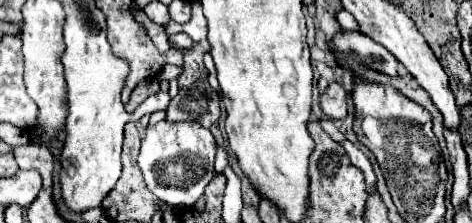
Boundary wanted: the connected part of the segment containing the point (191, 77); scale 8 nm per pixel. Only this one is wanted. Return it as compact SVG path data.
M202 41L198 45L194 45L192 49L184 51L184 73L178 77L178 97L170 101L168 109L166 109L166 121L200 121L200 125L204 125L206 129L210 129L218 119L220 119L220 97L218 93L208 85L206 77L206 67L202 63L202 55L210 49L208 41Z

